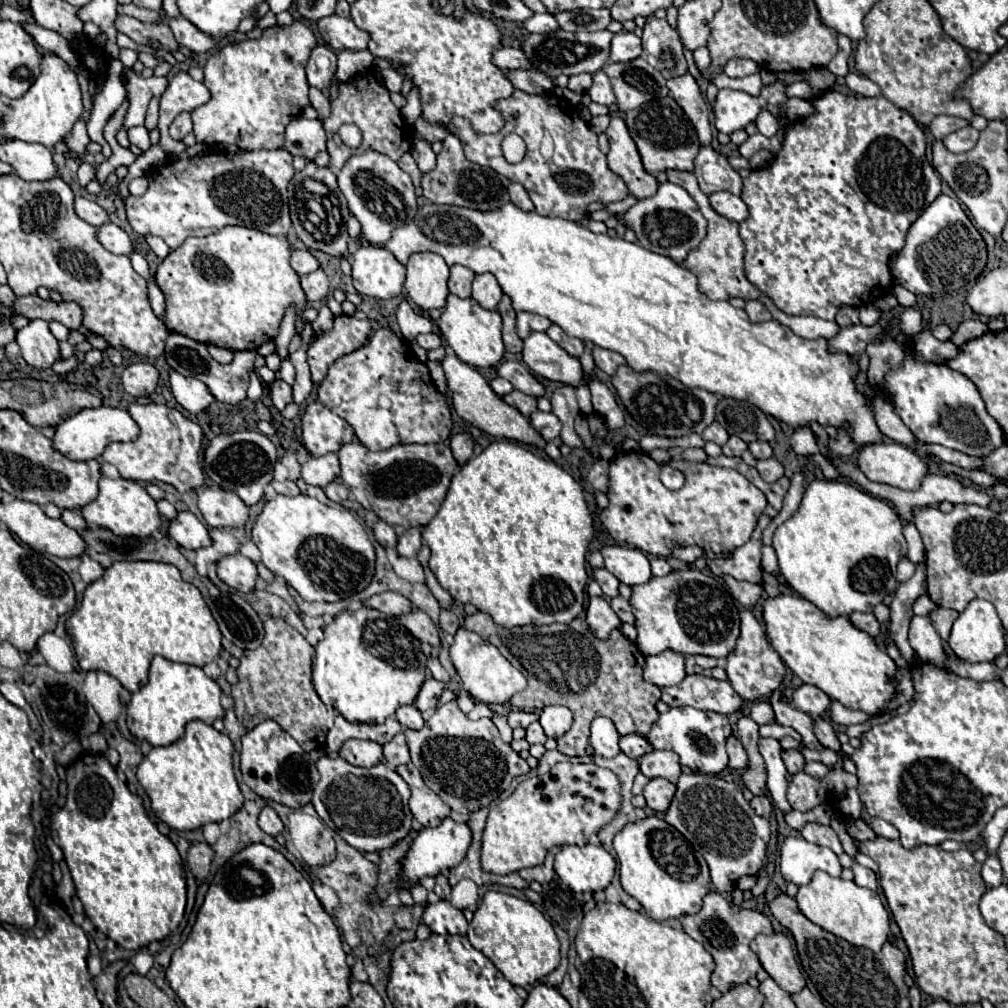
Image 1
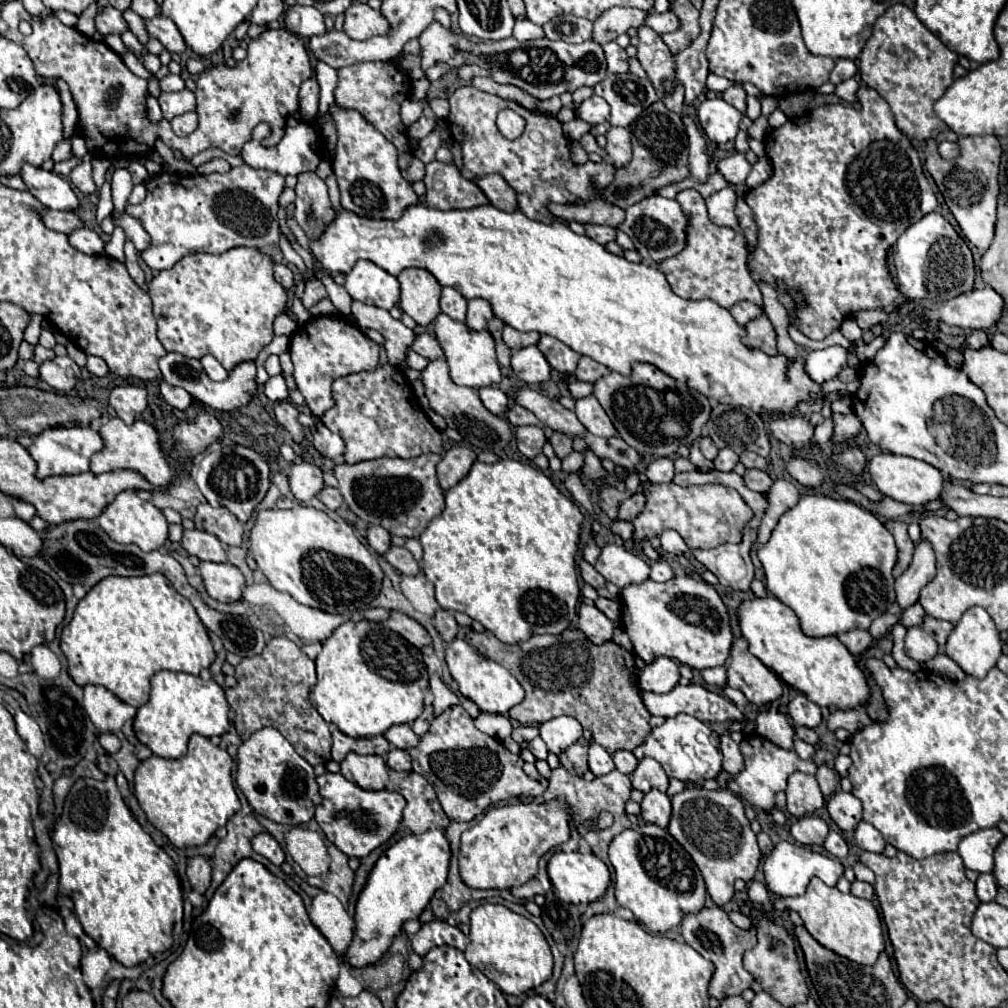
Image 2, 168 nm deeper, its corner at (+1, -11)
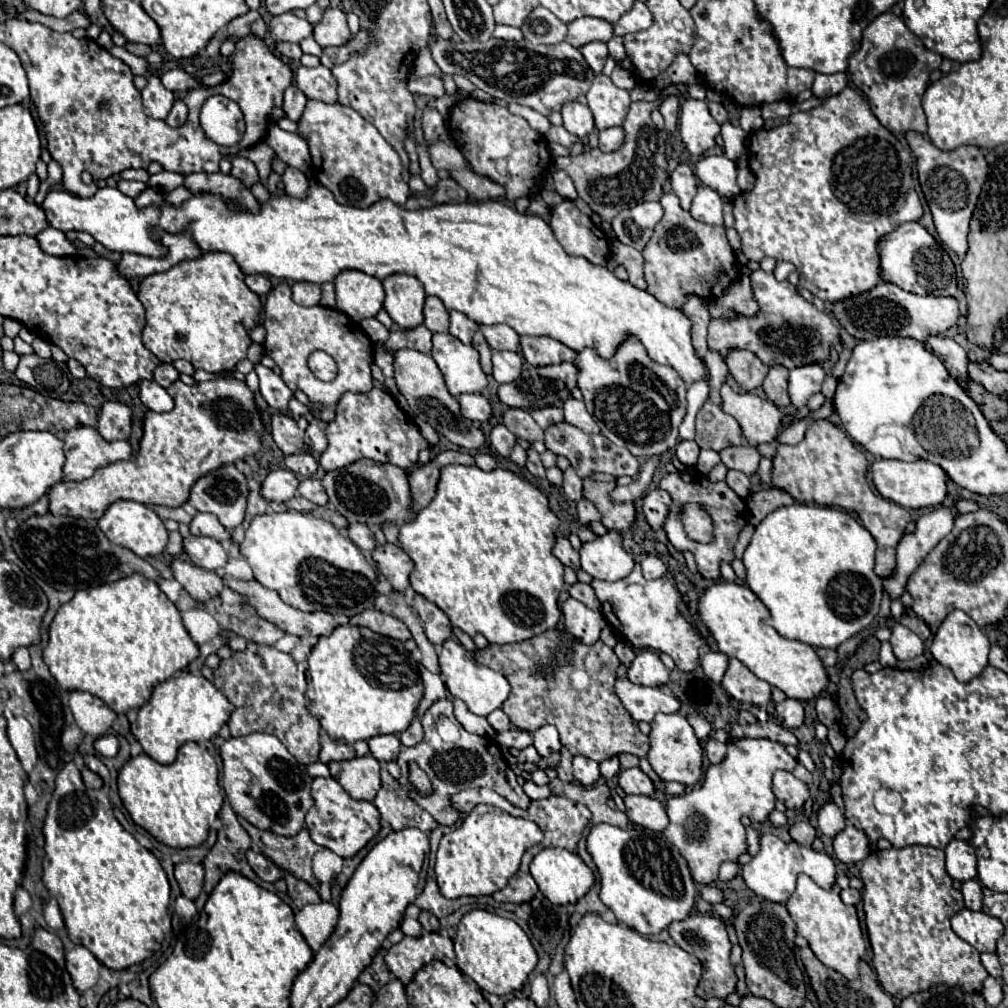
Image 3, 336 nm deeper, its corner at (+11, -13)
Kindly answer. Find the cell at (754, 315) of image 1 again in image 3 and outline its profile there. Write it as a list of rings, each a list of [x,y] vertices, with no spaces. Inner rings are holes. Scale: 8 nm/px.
[[[735,349],[731,357],[727,357],[727,369],[733,375],[733,379],[741,385],[743,391],[753,391],[761,387],[765,375],[767,375],[767,365],[763,365],[753,353],[747,353],[743,349]]]

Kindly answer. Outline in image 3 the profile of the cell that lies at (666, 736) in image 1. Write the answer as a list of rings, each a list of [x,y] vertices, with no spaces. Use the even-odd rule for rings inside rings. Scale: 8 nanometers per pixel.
[[[659,713],[651,721],[651,735],[649,735],[649,763],[653,771],[659,775],[663,783],[677,781],[687,787],[693,787],[701,779],[701,745],[695,737],[689,721],[679,713]]]

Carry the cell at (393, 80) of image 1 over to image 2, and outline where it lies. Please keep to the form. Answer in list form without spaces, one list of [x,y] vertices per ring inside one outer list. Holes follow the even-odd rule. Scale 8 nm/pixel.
[[[405,99],[405,101],[401,103],[401,111],[399,111],[403,123],[405,123],[405,125],[411,125],[413,121],[417,121],[419,115],[421,115],[421,111],[423,111],[423,107],[425,107],[425,101],[417,103],[417,101]]]

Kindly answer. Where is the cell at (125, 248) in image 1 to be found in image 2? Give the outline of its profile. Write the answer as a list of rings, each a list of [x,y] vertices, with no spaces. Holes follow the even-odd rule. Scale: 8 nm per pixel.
[[[87,227],[69,233],[69,241],[73,243],[75,249],[79,249],[85,255],[103,255],[105,253],[105,241]]]

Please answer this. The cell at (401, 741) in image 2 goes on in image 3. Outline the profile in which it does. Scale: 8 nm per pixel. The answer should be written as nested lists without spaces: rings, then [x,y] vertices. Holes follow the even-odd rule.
[[[377,735],[371,737],[367,741],[371,755],[379,761],[379,763],[387,763],[387,761],[395,761],[399,757],[401,751],[401,743],[397,739],[397,735]]]

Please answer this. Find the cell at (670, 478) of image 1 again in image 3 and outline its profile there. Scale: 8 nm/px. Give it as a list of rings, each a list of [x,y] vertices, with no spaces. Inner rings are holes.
[[[667,473],[661,479],[661,489],[665,489],[671,495],[671,507],[669,507],[669,517],[665,521],[665,533],[669,537],[669,541],[673,543],[675,549],[679,551],[691,551],[695,555],[697,561],[697,571],[705,577],[705,579],[717,579],[719,577],[719,563],[721,561],[733,561],[733,545],[737,541],[739,531],[743,529],[743,525],[747,523],[747,505],[745,501],[733,491],[727,489],[725,481],[719,483],[711,483],[707,477],[699,475],[699,473]],[[685,503],[701,503],[701,507],[709,513],[711,521],[713,521],[713,541],[711,543],[695,543],[687,537],[683,523],[681,523],[681,513]]]

